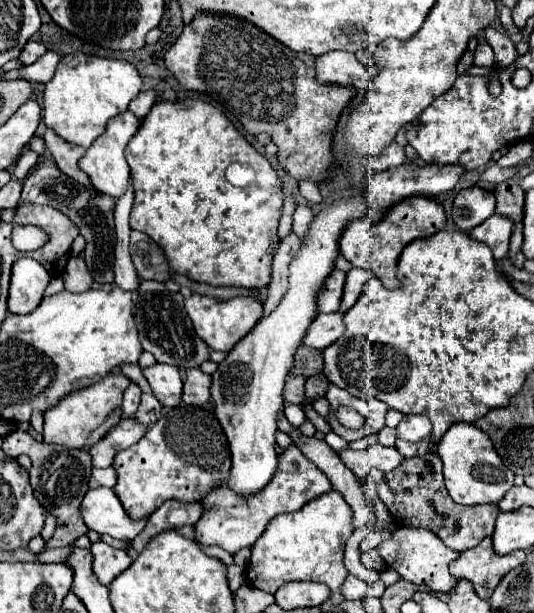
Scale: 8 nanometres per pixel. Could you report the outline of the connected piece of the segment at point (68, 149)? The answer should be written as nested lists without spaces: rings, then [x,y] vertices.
[[[46,127],[44,135],[42,135],[50,155],[54,157],[58,169],[66,175],[70,175],[72,179],[76,179],[78,183],[90,187],[90,181],[88,181],[88,175],[84,171],[78,169],[78,159],[84,155],[84,147],[78,147],[78,145],[70,145],[68,141],[64,141],[62,137],[58,137],[50,127]]]

